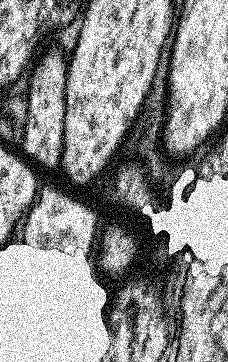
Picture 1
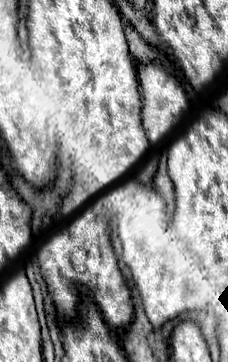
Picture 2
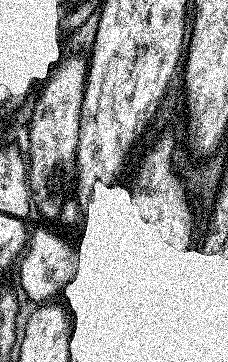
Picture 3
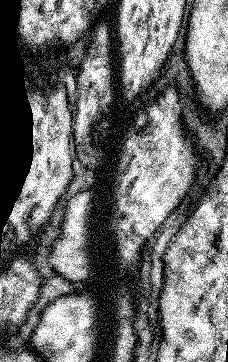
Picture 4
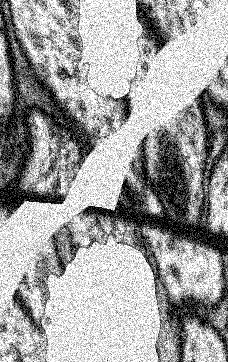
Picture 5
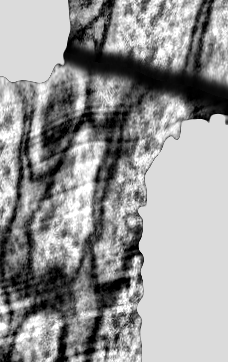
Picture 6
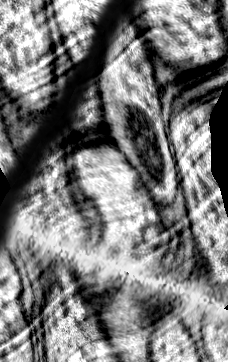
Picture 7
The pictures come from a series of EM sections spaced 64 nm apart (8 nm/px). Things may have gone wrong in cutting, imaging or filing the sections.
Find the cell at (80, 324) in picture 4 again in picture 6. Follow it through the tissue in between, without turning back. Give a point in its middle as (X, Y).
(35, 356)

